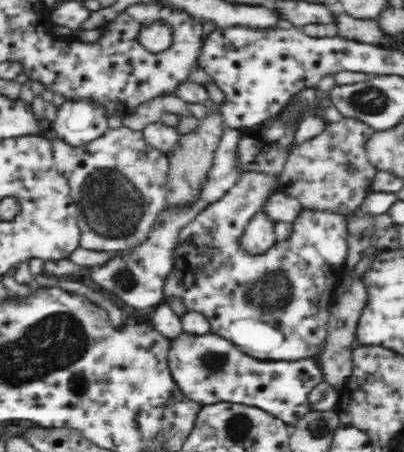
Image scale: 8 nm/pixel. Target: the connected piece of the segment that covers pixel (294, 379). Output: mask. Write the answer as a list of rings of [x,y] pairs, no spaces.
[[[183,331],[171,341],[167,352],[171,377],[184,396],[198,404],[238,403],[262,408],[294,425],[308,412],[306,396],[310,388],[323,380],[315,358],[286,362],[286,360],[254,360],[231,340],[206,331]]]

